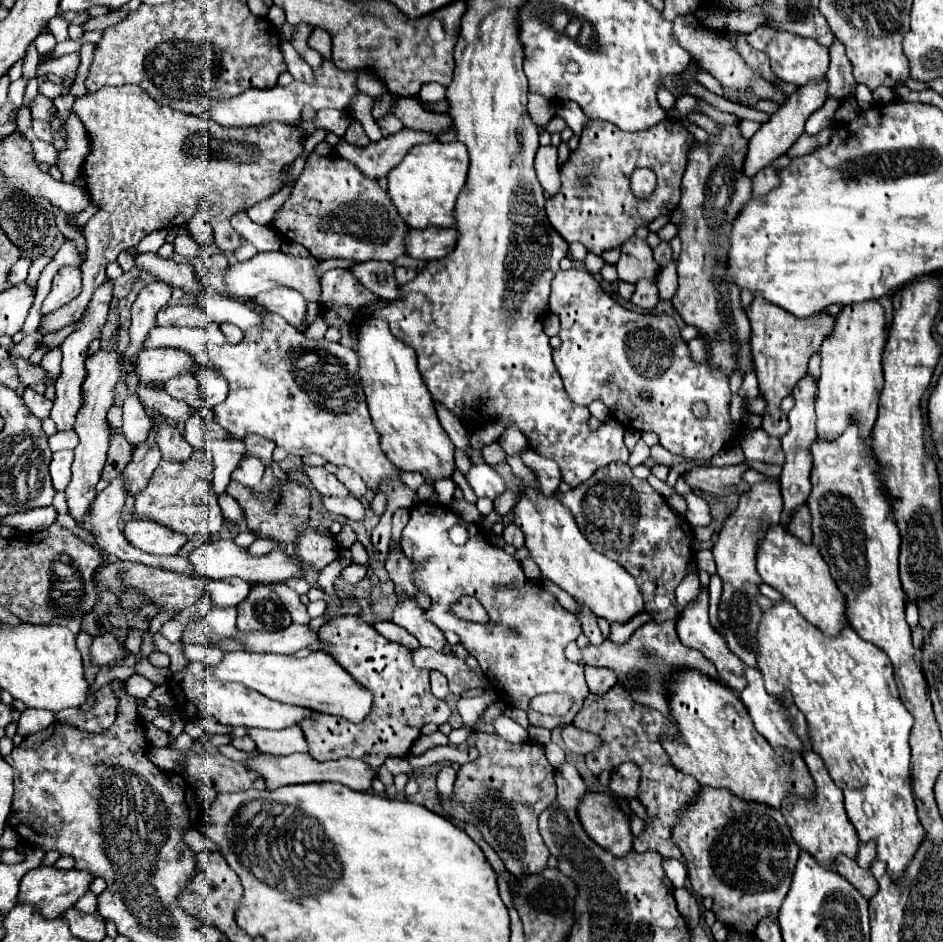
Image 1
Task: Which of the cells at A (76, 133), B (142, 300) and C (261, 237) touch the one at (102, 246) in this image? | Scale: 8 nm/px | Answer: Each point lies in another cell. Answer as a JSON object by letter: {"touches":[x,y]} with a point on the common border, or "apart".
{"A":{"touches":[87,139]},"B":"apart","C":{"touches":[232,226]}}

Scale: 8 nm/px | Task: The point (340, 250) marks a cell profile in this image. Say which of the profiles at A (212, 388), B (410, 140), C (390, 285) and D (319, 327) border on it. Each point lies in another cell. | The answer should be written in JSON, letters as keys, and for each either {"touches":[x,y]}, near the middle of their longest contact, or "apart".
{"A":"apart","B":{"touches":[356,166]},"C":{"touches":[376,260]},"D":"apart"}

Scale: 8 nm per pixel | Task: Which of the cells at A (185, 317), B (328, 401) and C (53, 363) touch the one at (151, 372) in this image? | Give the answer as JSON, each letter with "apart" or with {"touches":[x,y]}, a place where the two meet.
{"A":"apart","B":{"touches":[175,348]},"C":"apart"}

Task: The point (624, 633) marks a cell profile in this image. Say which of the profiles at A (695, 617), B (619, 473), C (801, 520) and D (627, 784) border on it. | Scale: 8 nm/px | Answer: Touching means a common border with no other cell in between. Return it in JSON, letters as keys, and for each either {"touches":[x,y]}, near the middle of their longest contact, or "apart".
{"A":"apart","B":{"touches":[648,613]},"C":"apart","D":"apart"}

